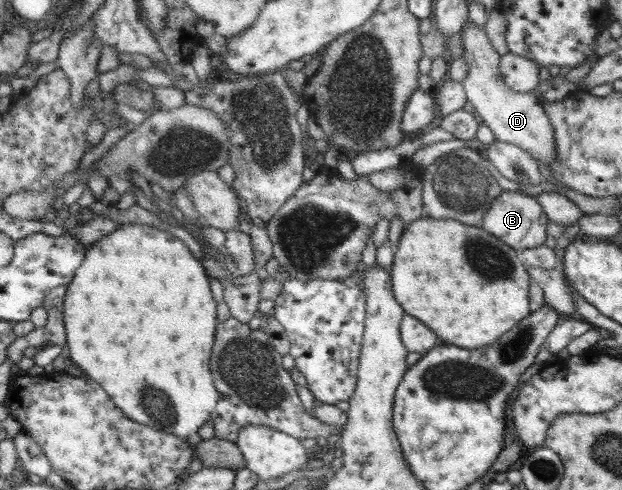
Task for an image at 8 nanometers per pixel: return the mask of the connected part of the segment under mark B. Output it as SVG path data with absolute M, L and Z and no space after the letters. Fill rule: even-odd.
M503 191L484 213L481 227L496 238L499 238L500 241L519 251L544 245L544 241L547 238L546 226L548 222L549 220L546 218L542 206L534 197L521 192Z

